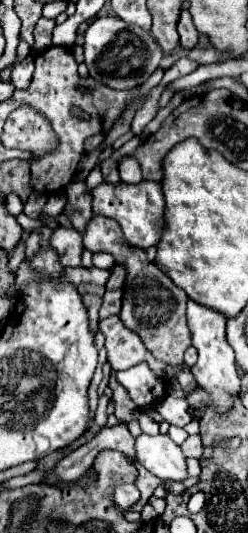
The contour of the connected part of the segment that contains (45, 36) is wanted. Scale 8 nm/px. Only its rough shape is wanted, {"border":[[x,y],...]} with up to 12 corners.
{"border":[[39,18],[33,36],[33,52],[51,46],[55,20]]}

